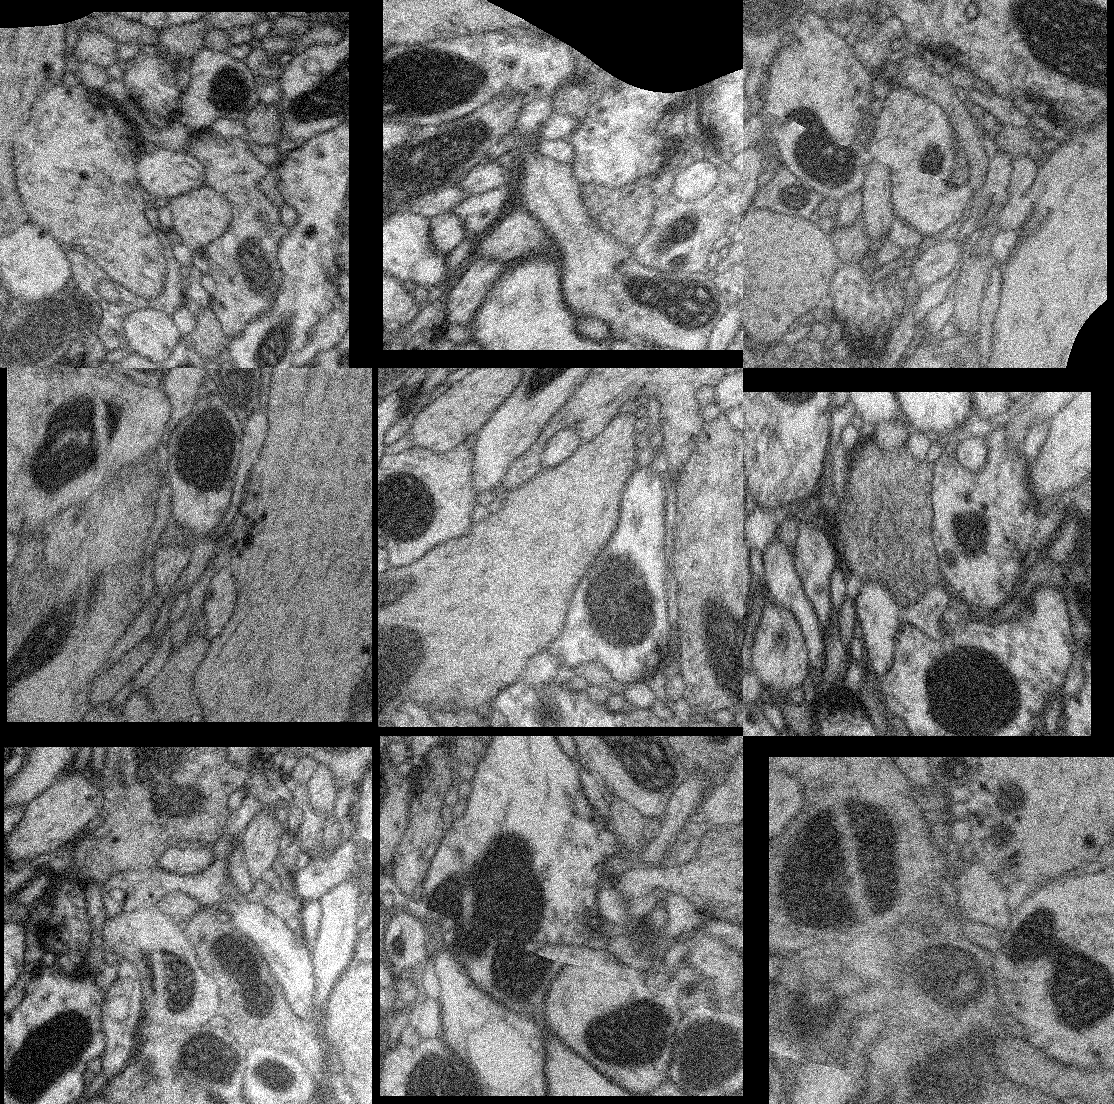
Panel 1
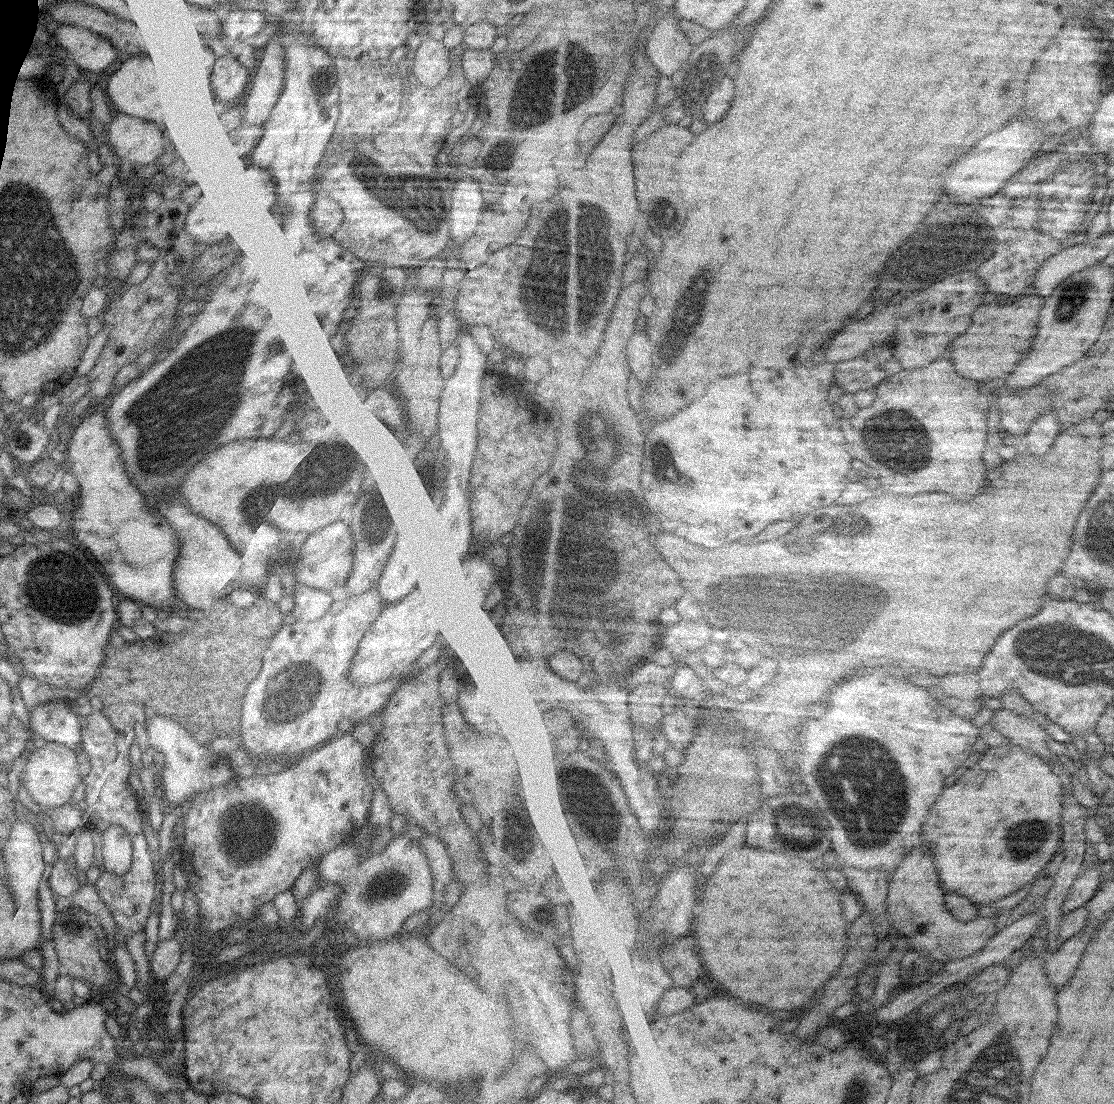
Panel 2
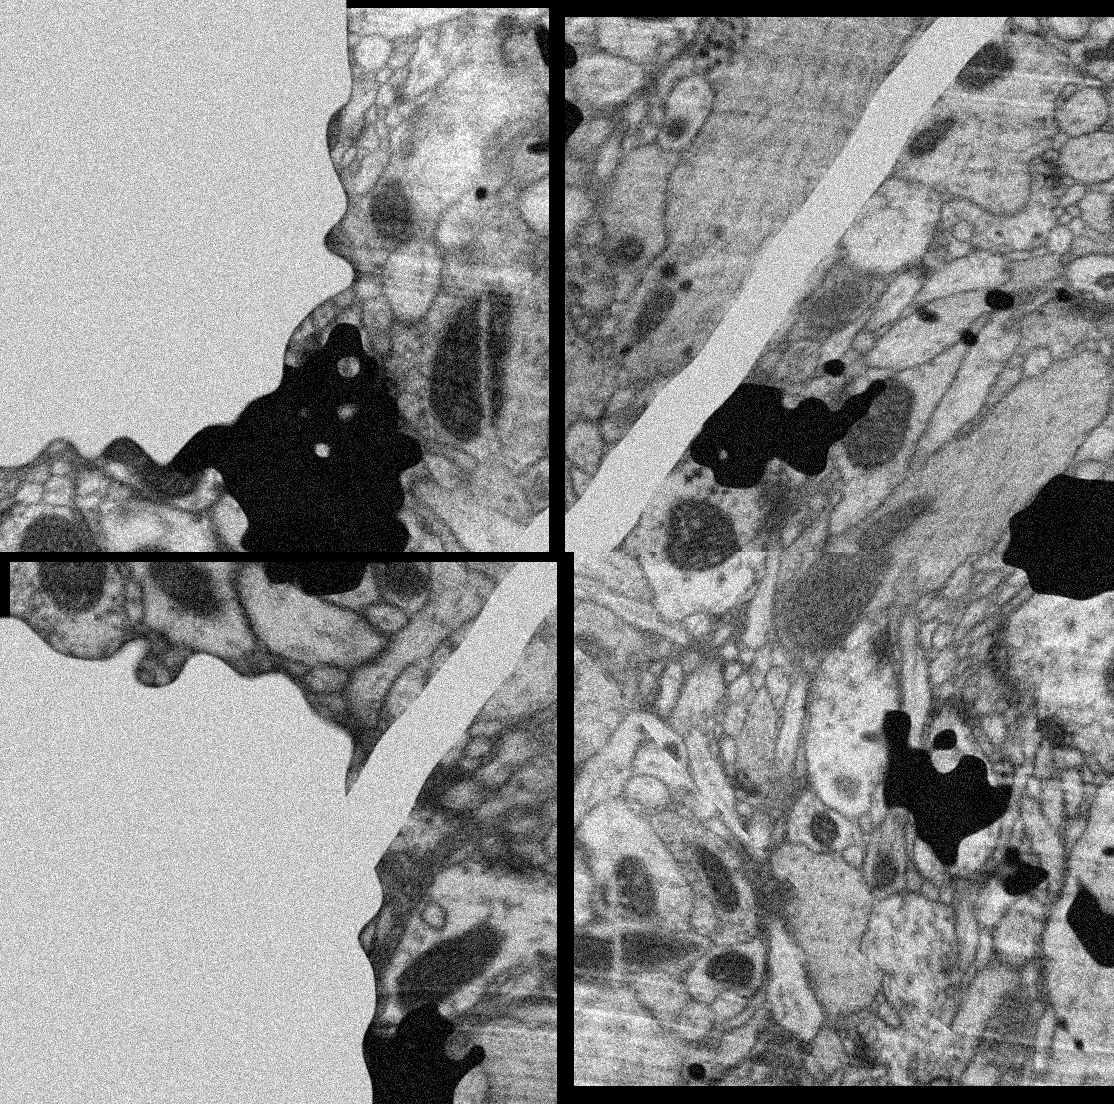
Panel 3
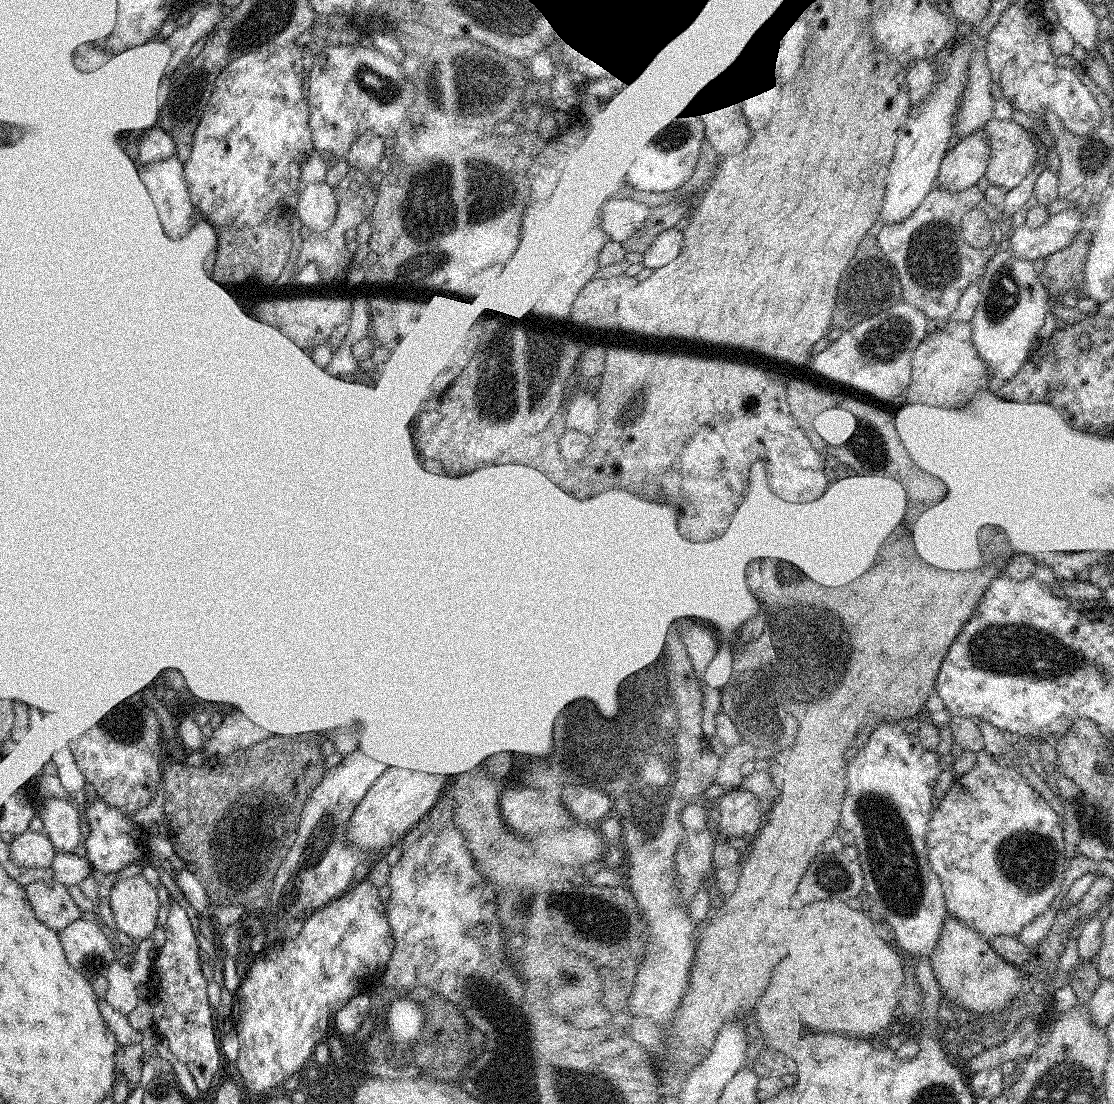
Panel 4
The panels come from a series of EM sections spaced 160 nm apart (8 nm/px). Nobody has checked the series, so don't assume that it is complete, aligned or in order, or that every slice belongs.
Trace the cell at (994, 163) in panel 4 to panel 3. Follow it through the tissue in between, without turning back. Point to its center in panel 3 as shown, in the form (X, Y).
(1092, 160)

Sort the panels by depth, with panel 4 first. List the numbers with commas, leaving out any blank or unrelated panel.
4, 2, 1, 3

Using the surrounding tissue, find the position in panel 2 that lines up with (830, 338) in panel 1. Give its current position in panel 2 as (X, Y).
(850, 1016)

